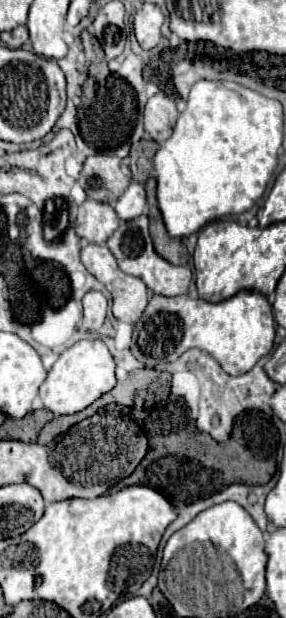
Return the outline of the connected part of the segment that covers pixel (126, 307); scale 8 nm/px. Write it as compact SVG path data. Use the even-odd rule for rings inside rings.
M85 240L86 246L82 247L80 253L80 260L84 266L86 266L86 270L92 274L92 276L96 276L104 286L106 286L106 290L110 292L110 296L112 296L112 314L114 314L114 318L116 320L122 320L122 322L128 322L128 324L136 324L138 320L140 320L140 316L142 316L142 312L144 312L144 308L146 308L146 304L148 304L148 288L146 288L146 284L140 280L140 278L136 278L136 276L128 276L128 274L124 274L120 268L118 268L118 264L116 264L116 258L112 256L112 252L108 250L108 244L104 242L104 244L92 244L92 242L88 242Z

